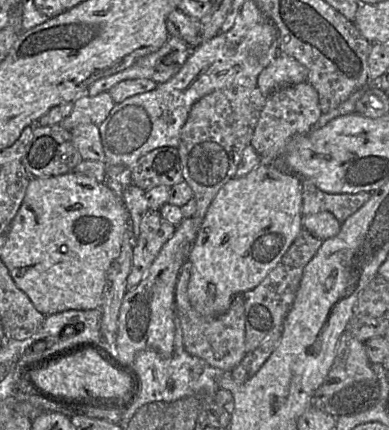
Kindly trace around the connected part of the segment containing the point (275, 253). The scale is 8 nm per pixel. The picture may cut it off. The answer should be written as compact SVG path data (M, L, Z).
M261 162L246 176L229 180L208 207L188 254L191 264L188 297L193 308L203 317L215 318L230 308L236 295L257 287L303 229L302 217L301 178L289 170Z

